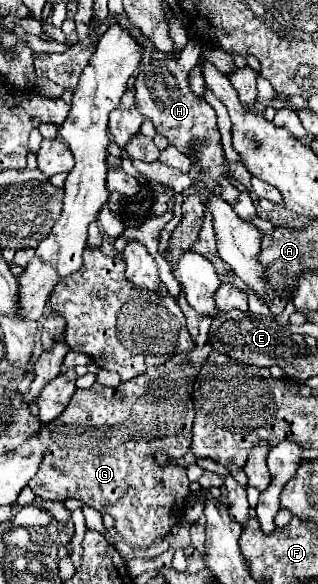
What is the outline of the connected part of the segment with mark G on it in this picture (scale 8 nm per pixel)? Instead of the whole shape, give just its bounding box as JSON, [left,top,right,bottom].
[30,291,212,549]

